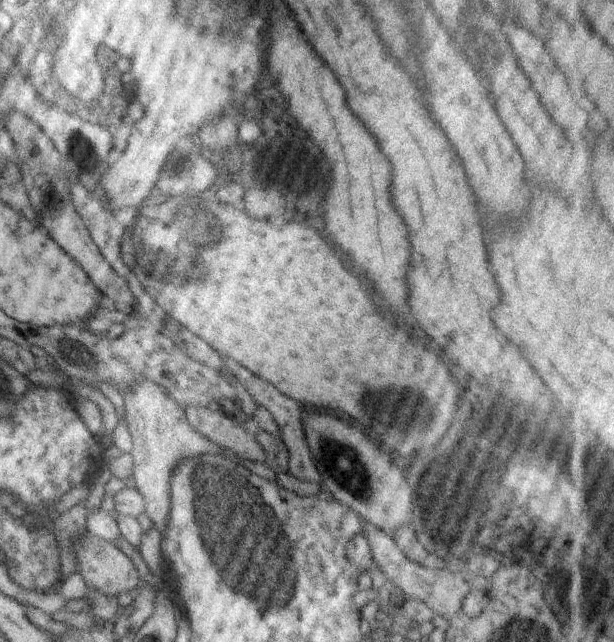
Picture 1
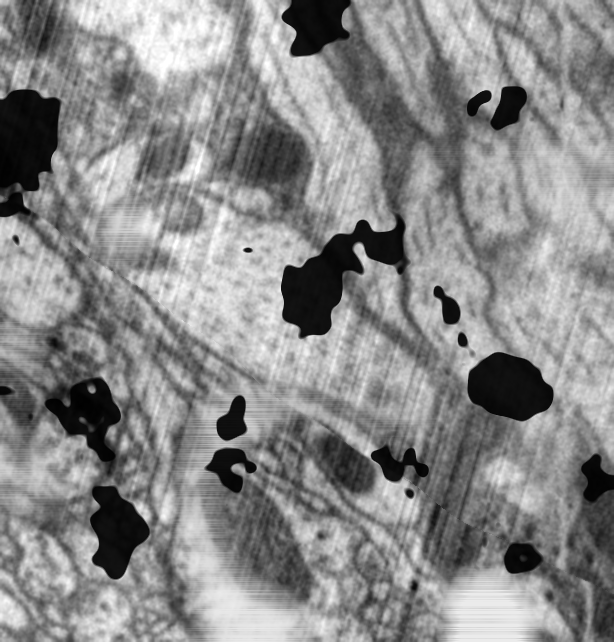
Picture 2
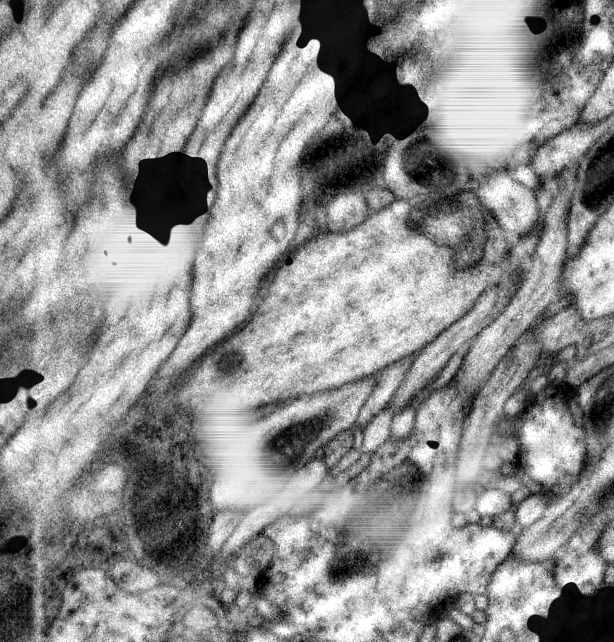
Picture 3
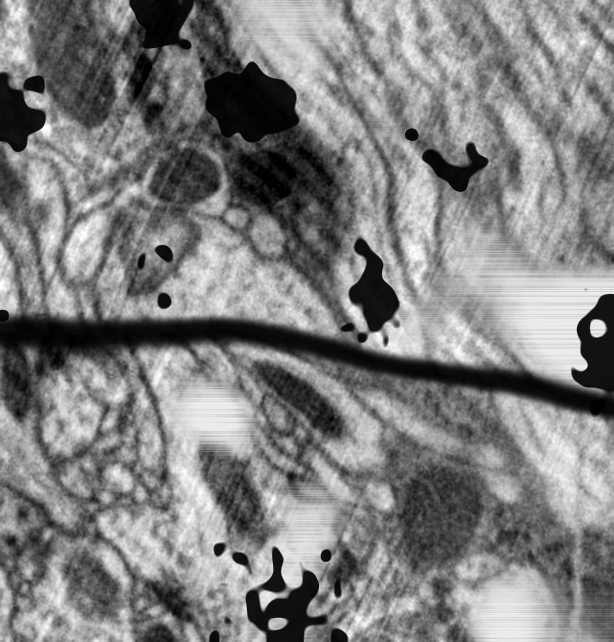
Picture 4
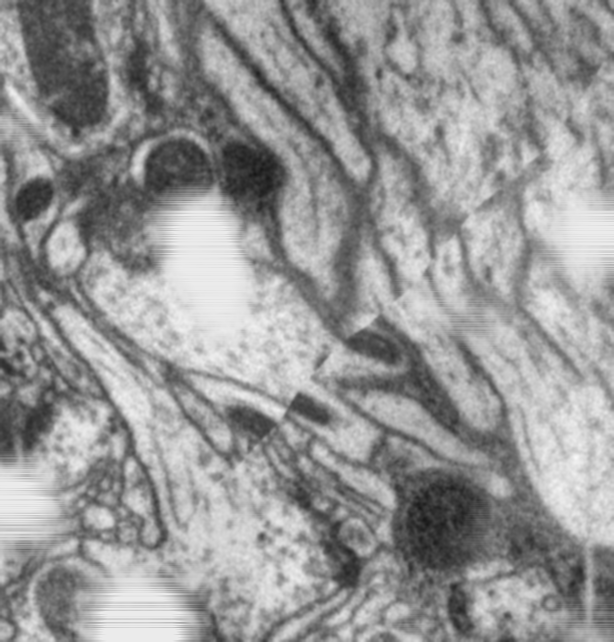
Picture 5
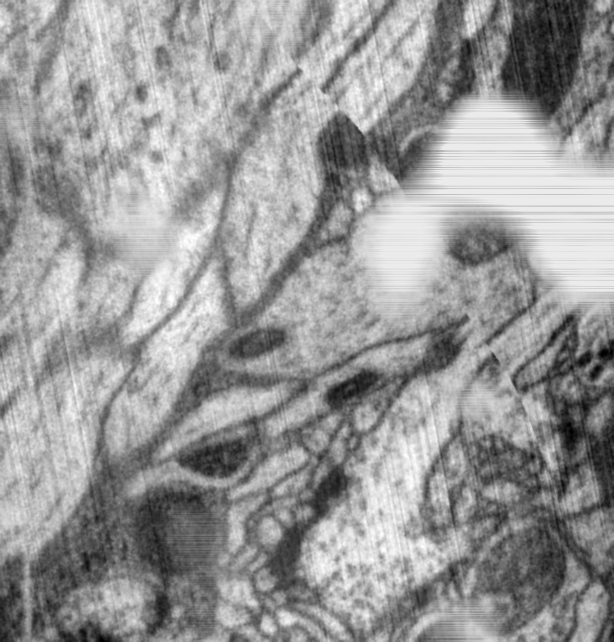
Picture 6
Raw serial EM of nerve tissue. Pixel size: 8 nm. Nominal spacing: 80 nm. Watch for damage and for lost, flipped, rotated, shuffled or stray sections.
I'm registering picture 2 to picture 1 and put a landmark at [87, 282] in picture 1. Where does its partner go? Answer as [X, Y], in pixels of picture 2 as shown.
[100, 290]

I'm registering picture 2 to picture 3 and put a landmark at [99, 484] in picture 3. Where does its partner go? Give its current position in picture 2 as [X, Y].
[501, 476]

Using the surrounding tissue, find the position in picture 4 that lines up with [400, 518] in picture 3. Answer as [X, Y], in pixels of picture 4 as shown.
[215, 497]

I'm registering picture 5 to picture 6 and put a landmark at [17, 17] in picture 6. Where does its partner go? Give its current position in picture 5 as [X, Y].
[575, 46]

